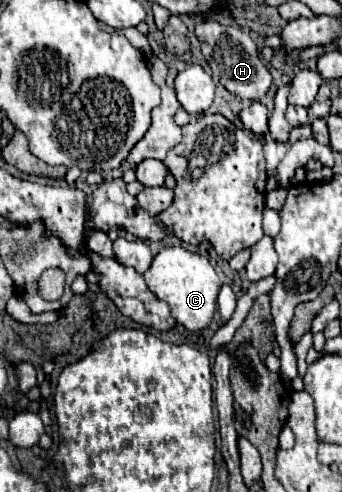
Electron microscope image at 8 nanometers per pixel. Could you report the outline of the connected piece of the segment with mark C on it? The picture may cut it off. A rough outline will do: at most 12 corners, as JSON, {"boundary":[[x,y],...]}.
{"boundary":[[163,248],[143,274],[189,332],[209,328],[221,278],[209,260]]}

